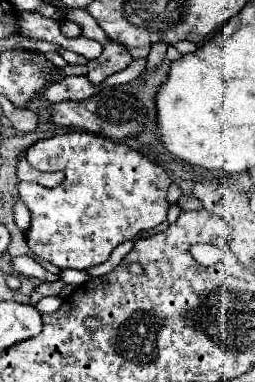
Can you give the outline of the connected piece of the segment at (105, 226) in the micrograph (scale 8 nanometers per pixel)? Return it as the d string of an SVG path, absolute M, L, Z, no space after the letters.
M67 132L47 140L35 142L27 150L27 162L41 172L63 172L65 180L55 188L43 188L39 184L21 182L19 194L31 212L31 228L27 234L29 248L43 260L55 264L57 268L85 270L89 266L101 264L109 254L125 240L135 240L143 230L151 230L167 220L167 188L171 184L167 172L151 162L147 156L131 150L121 142L113 142L105 136L91 132Z

